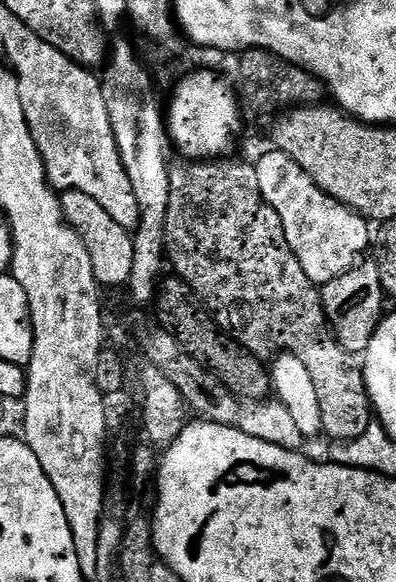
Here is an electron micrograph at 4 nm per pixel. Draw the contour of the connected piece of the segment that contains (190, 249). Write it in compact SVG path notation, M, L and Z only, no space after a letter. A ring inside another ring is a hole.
M211 158L206 162L179 162L170 169L171 189L169 190L169 206L165 214L165 256L175 267L174 275L182 280L191 289L196 301L209 313L215 321L220 332L226 334L240 348L260 358L274 358L280 354L296 356L305 364L305 370L309 370L309 378L313 378L313 386L317 386L317 402L321 410L321 422L323 423L322 435L328 436L333 442L348 442L357 439L373 424L373 405L367 394L367 384L363 381L362 367L357 366L353 356L346 352L336 339L331 325L328 323L326 313L323 310L320 289L301 270L301 262L291 253L291 247L287 245L287 239L281 226L281 218L263 201L263 195L257 182L257 174L250 163L238 164L231 160L226 164L226 159Z

